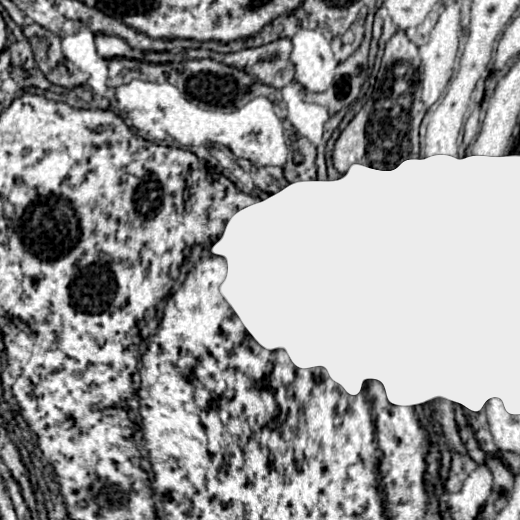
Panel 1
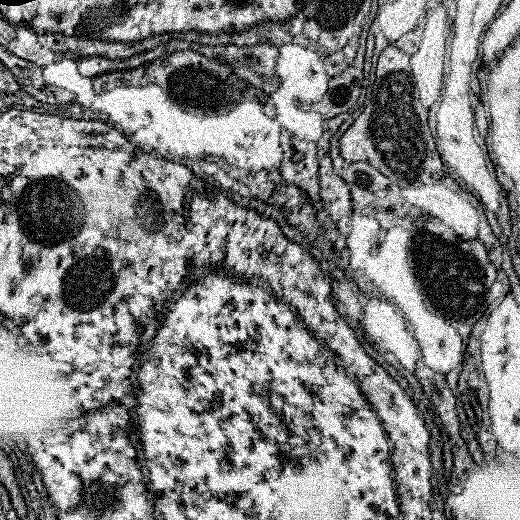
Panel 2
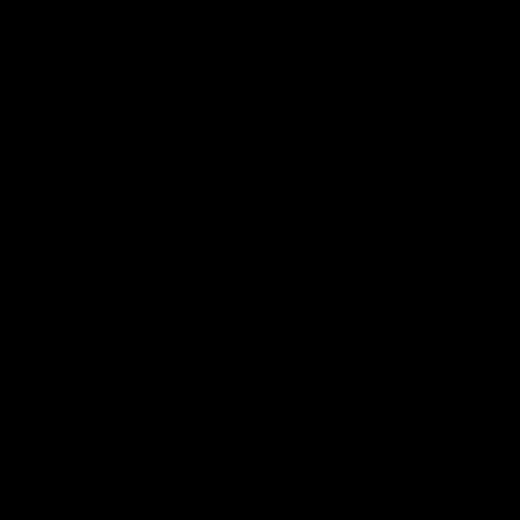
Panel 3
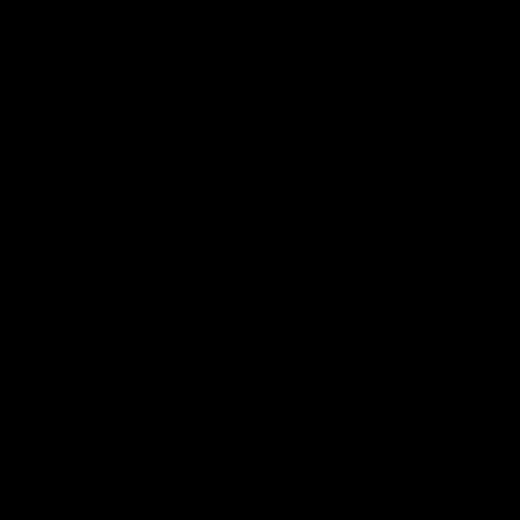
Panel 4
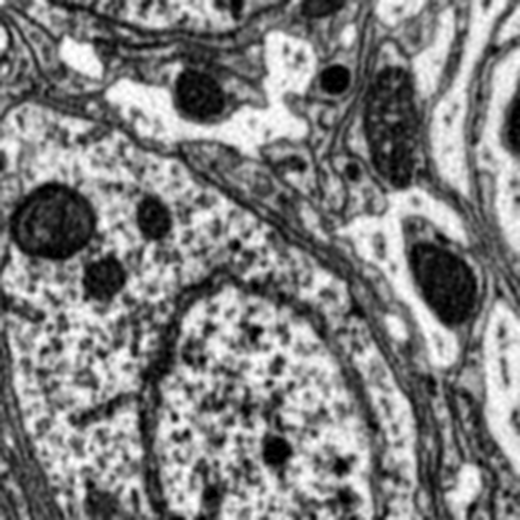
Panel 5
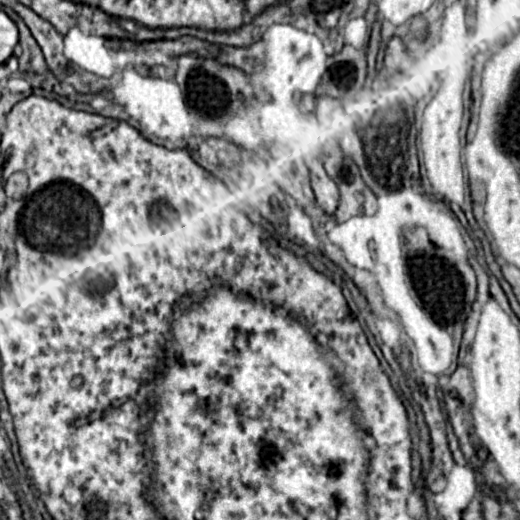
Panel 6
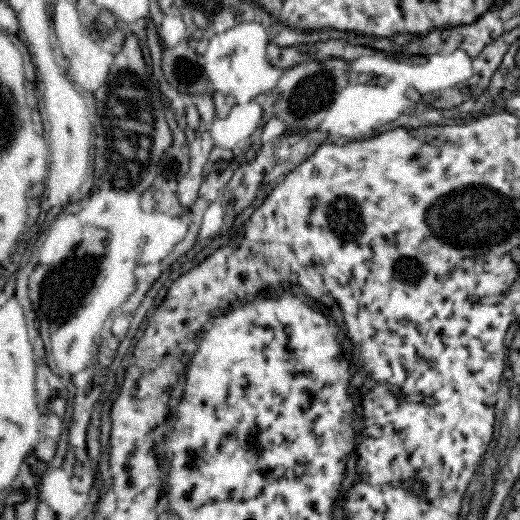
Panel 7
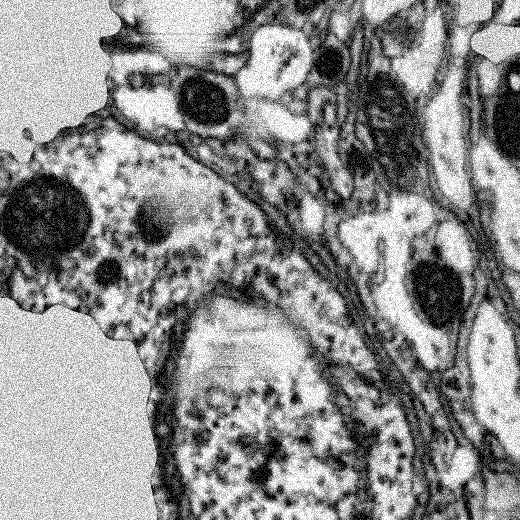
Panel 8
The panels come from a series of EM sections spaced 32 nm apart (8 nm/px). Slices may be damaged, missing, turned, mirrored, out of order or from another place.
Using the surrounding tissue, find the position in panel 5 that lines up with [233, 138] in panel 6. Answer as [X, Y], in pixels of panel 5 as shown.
[226, 142]

